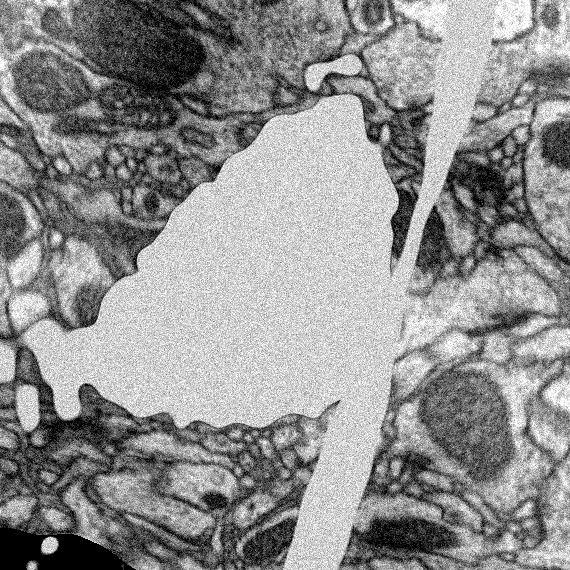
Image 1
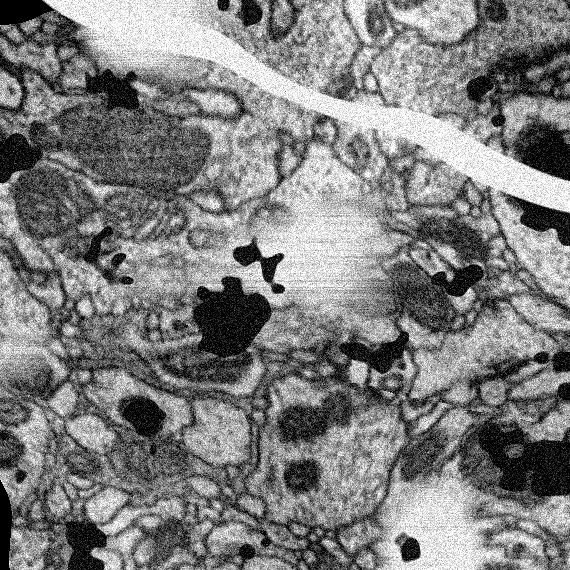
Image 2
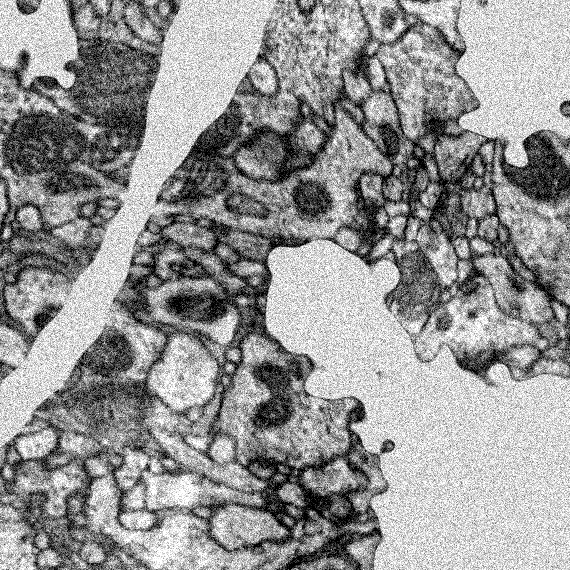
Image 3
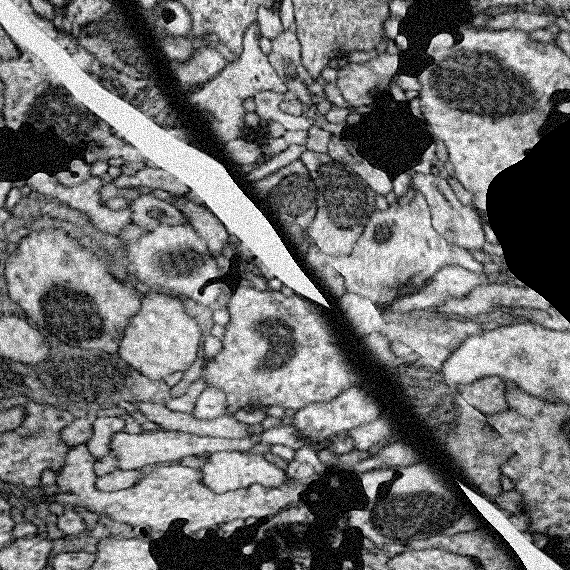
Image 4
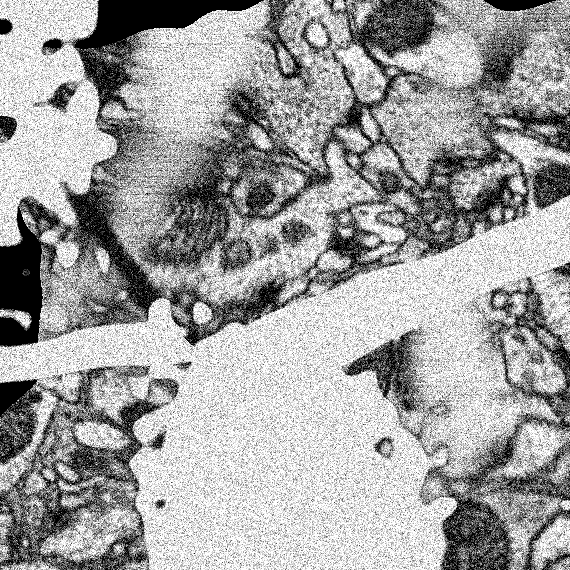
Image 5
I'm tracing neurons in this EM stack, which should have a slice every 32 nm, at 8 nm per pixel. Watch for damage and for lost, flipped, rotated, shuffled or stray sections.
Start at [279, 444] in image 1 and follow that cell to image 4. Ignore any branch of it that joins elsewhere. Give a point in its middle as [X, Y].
[317, 423]

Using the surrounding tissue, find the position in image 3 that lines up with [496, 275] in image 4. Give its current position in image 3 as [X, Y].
[562, 350]

